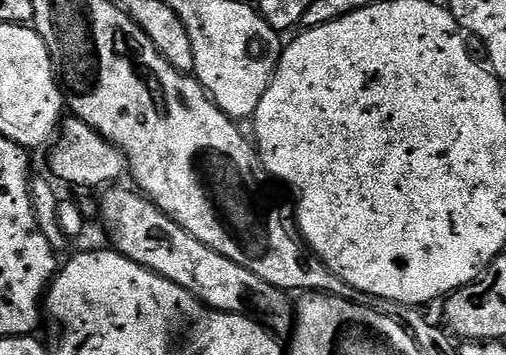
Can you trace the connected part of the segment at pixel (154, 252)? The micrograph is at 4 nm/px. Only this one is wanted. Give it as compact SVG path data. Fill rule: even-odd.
M116 185L105 190L104 200L98 203L98 215L104 218L104 227L112 238L111 246L121 255L174 281L174 285L186 289L213 311L225 311L228 315L241 315L247 319L255 317L280 337L287 336L293 330L294 307L285 292L271 287L262 281L262 277L254 277L250 269L234 265L234 261L214 253L214 249L190 237L186 229L162 214L151 199L135 190L123 191L122 188Z

